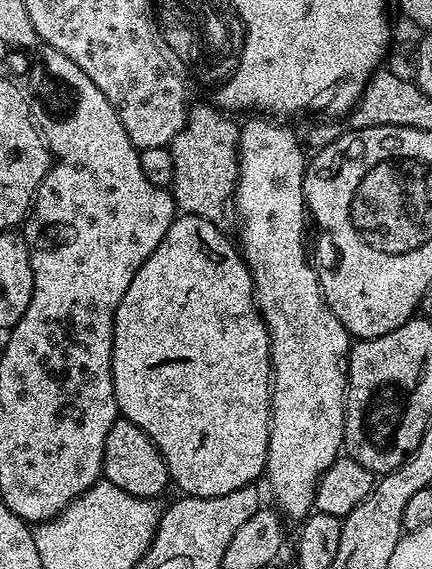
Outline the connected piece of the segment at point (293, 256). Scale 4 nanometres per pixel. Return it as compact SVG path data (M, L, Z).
M256 118L260 120L243 121L240 124L240 176L236 179L234 193L234 212L240 215L240 240L238 239L238 251L244 257L244 265L252 275L252 287L256 290L256 306L264 318L264 324L268 327L270 338L270 354L272 355L272 417L270 418L270 438L268 439L268 453L266 454L266 481L272 491L275 507L281 517L289 521L303 521L304 517L313 511L316 503L316 484L320 476L341 455L344 447L344 401L348 391L348 353L350 351L350 337L347 330L338 322L338 318L330 310L330 306L324 297L324 291L320 285L318 272L308 265L304 257L304 216L306 220L306 205L304 202L304 173L306 171L306 156L296 141L296 136L288 128L275 124L272 118Z

